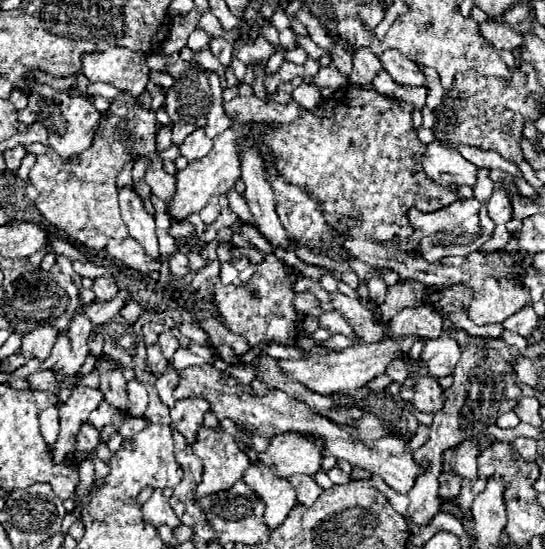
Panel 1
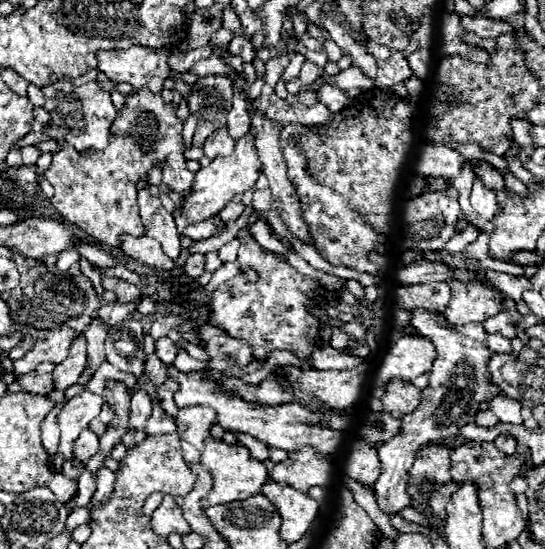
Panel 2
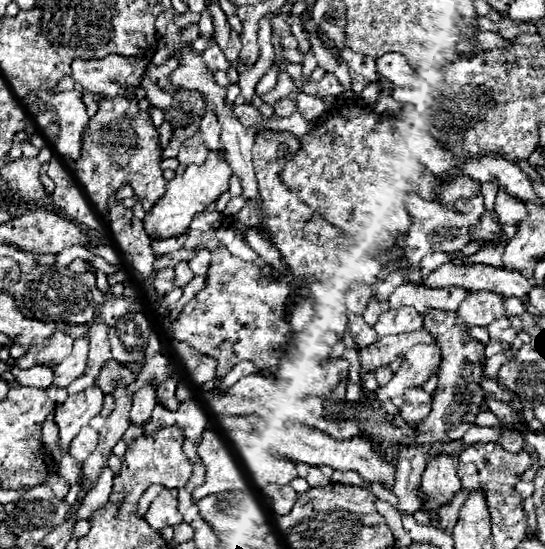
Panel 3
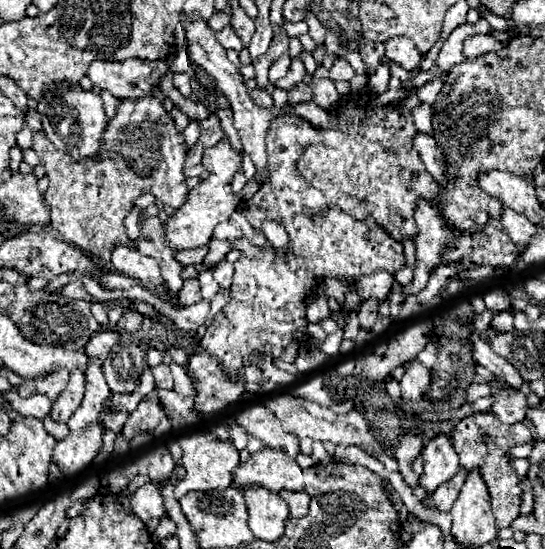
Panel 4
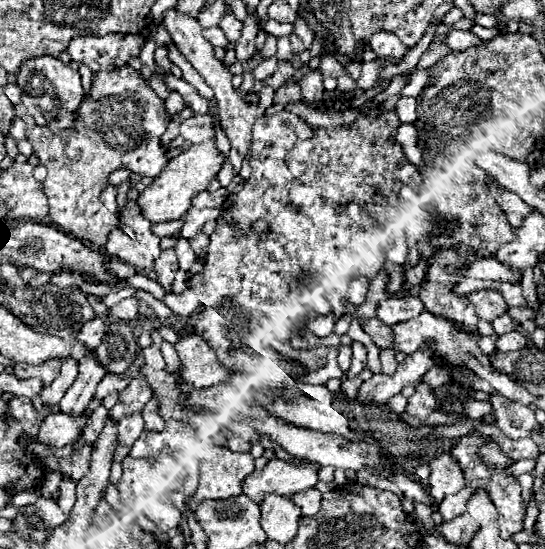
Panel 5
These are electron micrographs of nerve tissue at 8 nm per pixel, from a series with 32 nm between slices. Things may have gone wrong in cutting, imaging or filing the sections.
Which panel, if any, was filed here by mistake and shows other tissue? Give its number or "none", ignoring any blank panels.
none

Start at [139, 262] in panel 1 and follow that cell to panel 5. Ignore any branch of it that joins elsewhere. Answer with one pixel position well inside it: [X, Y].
[119, 245]

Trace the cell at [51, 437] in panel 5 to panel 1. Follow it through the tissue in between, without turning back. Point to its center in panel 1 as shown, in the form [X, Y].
[74, 413]

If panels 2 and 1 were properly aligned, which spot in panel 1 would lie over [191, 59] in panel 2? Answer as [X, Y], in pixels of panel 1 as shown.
[171, 59]

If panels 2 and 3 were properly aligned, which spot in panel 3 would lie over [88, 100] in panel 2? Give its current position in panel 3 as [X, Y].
[63, 112]

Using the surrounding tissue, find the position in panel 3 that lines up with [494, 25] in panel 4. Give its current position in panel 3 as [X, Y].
[492, 21]

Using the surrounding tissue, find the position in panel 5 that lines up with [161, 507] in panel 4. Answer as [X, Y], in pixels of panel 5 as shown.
[178, 519]

